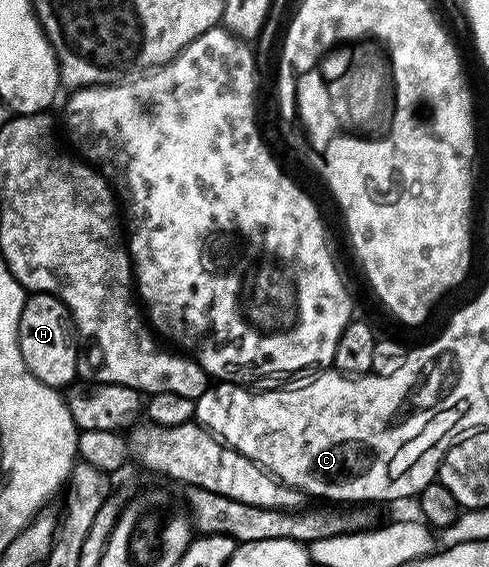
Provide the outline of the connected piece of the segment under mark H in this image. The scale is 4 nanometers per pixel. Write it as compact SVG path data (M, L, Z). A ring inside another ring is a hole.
M31 293L19 319L19 346L25 367L50 389L66 390L75 372L81 369L81 349L75 346L77 330L75 320L61 299L51 293Z

